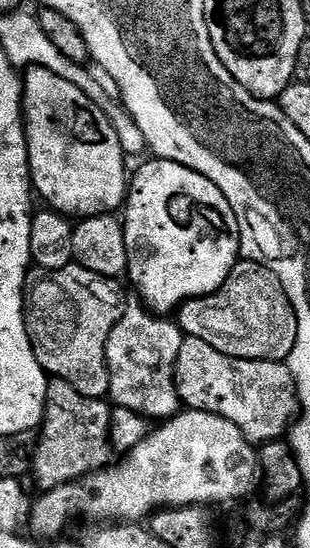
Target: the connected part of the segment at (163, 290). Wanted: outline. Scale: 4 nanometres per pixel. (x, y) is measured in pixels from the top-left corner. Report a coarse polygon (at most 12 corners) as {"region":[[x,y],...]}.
{"region":[[151,157],[128,182],[126,274],[170,316],[240,261],[224,192]]}

